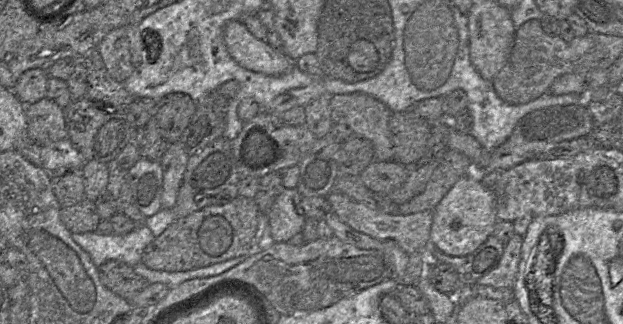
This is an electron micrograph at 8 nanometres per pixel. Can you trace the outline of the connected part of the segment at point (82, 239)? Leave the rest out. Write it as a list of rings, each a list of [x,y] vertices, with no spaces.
[[[143,224],[127,234],[72,233],[72,239],[89,254],[97,267],[109,260],[123,261],[134,267],[141,262],[144,249],[155,237]]]

